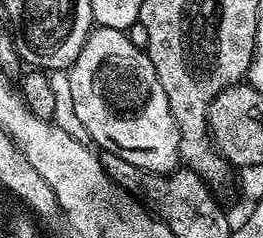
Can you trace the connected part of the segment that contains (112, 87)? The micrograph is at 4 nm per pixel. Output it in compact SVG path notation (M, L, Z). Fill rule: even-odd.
M97 26L88 34L88 40L82 45L82 53L78 53L71 67L67 68L67 75L72 111L85 131L83 134L101 152L117 155L122 161L149 175L165 176L177 170L180 163L178 125L174 121L174 113L170 113L170 101L166 101L166 93L162 93L158 73L145 48L130 45L123 30Z

